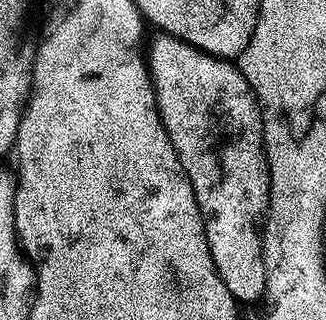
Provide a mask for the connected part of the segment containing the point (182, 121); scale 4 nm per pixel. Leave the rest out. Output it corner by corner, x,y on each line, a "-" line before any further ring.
156,32
154,36
145,49
147,72
151,75
155,102
169,135
169,143
173,143
173,151
177,151
177,159
181,159
185,175
189,175
217,275
221,275
221,283
229,287
236,302
258,302
265,291
261,230
271,202
271,172
263,146
263,109
238,64
209,55
181,39
170,37
168,33

